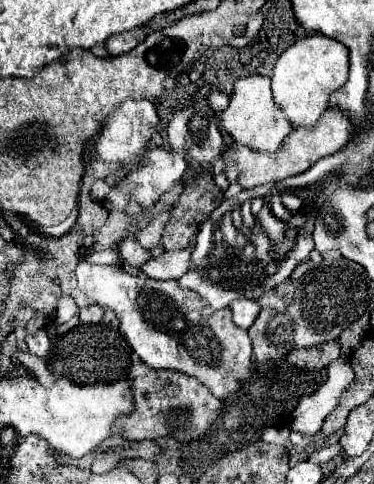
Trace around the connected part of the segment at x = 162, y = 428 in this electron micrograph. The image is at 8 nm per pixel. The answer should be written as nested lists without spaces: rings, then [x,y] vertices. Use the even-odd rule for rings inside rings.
[[[140,361],[130,369],[128,379],[134,393],[134,411],[132,415],[118,419],[112,431],[114,435],[124,435],[124,439],[142,441],[156,437],[176,437],[178,441],[188,443],[204,435],[222,411],[222,401],[216,399],[198,379],[184,373],[150,369]]]

